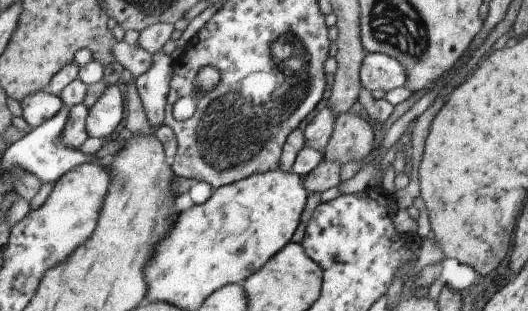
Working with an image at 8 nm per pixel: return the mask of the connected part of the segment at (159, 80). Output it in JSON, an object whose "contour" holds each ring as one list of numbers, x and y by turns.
{"contour":[[161,51,153,53,151,67,139,75,135,81,143,113,152,129,163,124,172,61,169,55]]}

